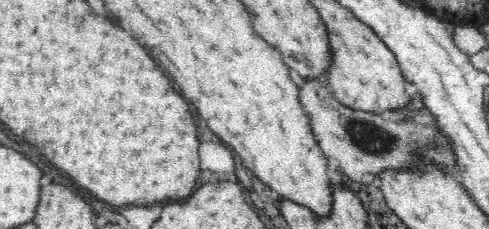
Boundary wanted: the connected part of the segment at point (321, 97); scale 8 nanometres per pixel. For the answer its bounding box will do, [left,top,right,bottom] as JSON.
[298,80,456,186]

